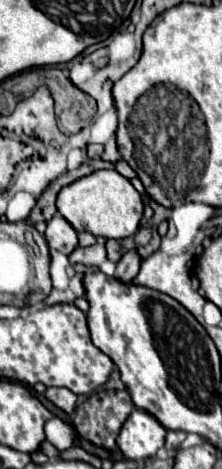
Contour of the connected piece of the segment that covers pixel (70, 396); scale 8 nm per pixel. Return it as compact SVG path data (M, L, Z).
M47 387L43 395L47 401L51 401L55 407L65 411L67 415L71 415L75 411L75 393L73 391L67 391L65 387Z

